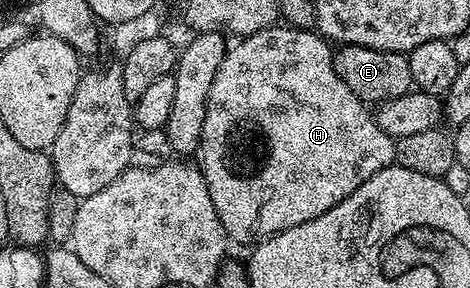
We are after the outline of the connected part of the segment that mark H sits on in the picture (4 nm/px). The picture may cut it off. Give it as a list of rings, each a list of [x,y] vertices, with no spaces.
[[[274,25],[256,31],[254,35],[247,35],[236,40],[237,43],[226,50],[223,65],[219,65],[219,73],[215,73],[215,81],[211,81],[211,93],[207,97],[207,117],[203,121],[203,137],[199,148],[199,166],[205,174],[207,189],[211,193],[211,201],[215,205],[215,213],[219,213],[219,221],[223,225],[226,236],[237,243],[256,245],[271,235],[278,235],[283,229],[291,229],[295,225],[303,225],[303,221],[311,221],[327,209],[339,205],[363,181],[375,177],[385,167],[392,167],[395,163],[395,141],[383,129],[379,129],[374,112],[367,104],[339,78],[333,64],[334,48],[316,30],[301,30],[288,25]]]

